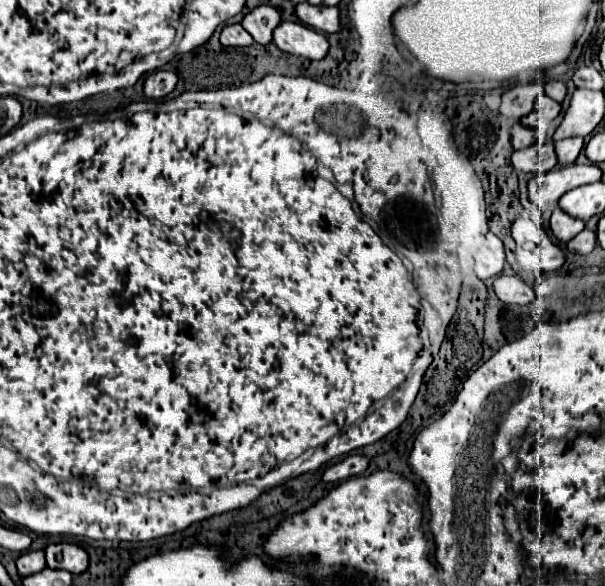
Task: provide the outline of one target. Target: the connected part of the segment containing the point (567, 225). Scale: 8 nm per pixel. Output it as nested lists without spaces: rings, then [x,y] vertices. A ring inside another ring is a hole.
[[[555,208],[551,214],[551,230],[555,234],[555,238],[559,242],[569,242],[571,238],[575,238],[581,230],[585,228],[585,222],[579,218],[573,218],[569,214],[565,214],[561,208]]]

